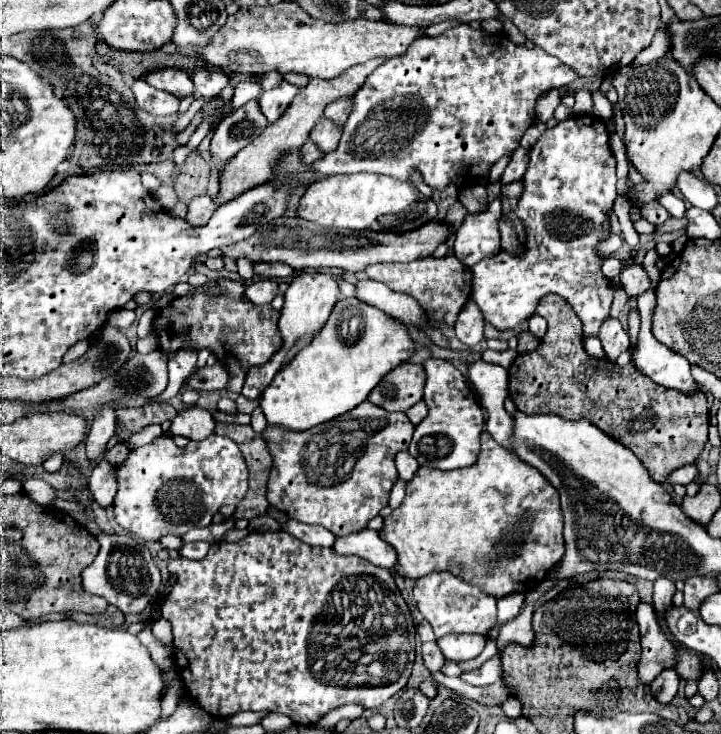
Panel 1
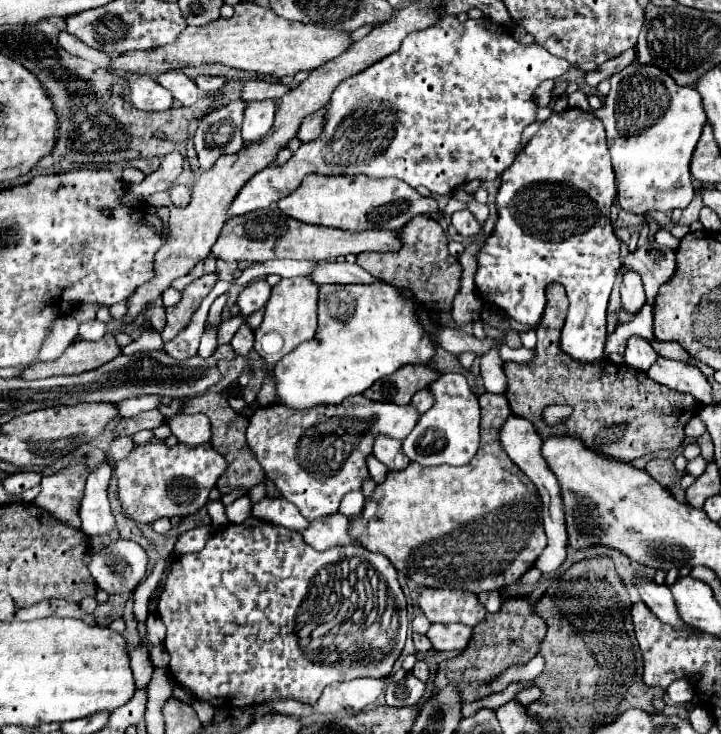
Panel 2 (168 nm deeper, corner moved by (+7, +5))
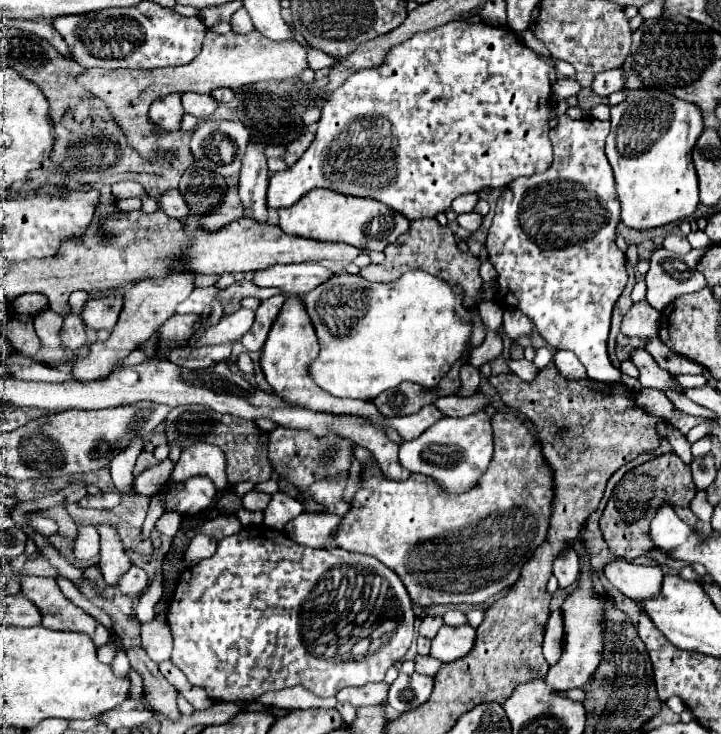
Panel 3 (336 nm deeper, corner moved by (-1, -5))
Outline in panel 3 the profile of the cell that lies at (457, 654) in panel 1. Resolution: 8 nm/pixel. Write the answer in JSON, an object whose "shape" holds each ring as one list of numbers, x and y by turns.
{"shape":[[444,625,438,635,432,639,430,655,442,663,452,663,468,655,476,641,476,629,464,627,448,627]]}

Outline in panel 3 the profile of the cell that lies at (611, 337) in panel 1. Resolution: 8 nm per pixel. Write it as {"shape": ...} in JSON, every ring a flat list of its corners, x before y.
{"shape":[[634,349,634,351,630,353,630,361,632,361,632,363,638,367,638,371,640,371,638,381,642,383,642,387,664,389,664,387,670,387,670,385,672,385,672,375,666,373,664,369,660,369,648,351,644,351,644,349]]}

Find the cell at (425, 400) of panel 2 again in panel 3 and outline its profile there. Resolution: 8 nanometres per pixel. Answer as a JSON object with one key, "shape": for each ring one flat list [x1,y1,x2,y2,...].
{"shape":[[476,393,474,399,464,399,464,397,458,397,458,395,448,395,448,397,442,397,442,399,434,401,436,409,442,415,446,415,446,417,464,417,464,415,470,415,472,411,484,409,486,403,488,403,488,397,484,397,482,393]]}

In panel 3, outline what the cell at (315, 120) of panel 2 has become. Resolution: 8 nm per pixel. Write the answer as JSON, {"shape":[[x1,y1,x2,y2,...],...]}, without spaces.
{"shape":[[306,131,306,133,302,133,298,139,294,139,294,141,288,145,288,151,286,151,286,155,284,155,284,161,286,161,288,165,294,165,294,163,302,157,302,153,310,147,310,143,314,141,314,137,316,137,314,131]]}

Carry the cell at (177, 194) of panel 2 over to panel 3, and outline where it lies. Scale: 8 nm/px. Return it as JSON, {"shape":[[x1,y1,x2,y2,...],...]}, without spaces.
{"shape":[[170,189,170,191,166,191,166,193,162,195,162,199,160,199,160,209,162,209,168,217,178,219,178,221,182,221,184,217,190,215,188,203,184,201,184,197,180,195,178,189]]}

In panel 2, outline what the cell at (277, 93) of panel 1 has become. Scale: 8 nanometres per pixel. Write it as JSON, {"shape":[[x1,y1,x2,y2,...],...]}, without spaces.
{"shape":[[272,99,250,103,246,107,244,125,242,125,244,145,250,145,262,139,270,131,272,121,274,121,274,101]]}

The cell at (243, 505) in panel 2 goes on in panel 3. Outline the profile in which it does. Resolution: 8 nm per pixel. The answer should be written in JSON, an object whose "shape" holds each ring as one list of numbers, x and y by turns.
{"shape":[[250,491,250,493,244,495,242,505,244,505,246,511,264,511,264,507,268,505,268,499,270,499,270,495,266,495,266,493]]}

